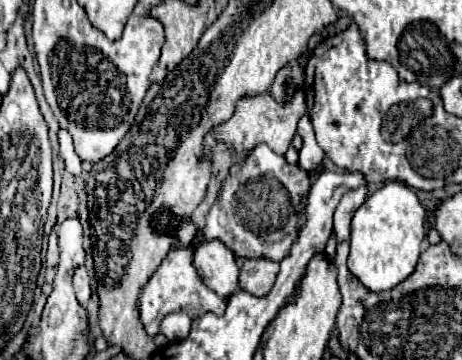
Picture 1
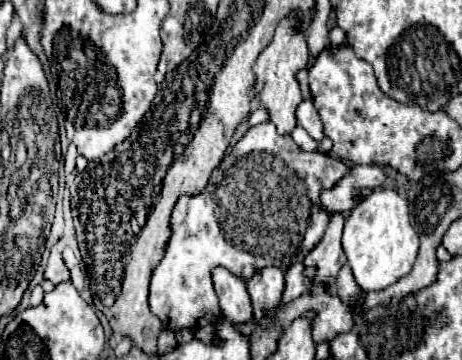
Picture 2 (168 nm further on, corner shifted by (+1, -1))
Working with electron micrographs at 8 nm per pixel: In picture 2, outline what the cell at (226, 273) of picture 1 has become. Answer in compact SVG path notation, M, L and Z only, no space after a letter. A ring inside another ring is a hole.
M215 268L213 284L219 296L219 306L225 318L235 324L245 324L253 318L253 306L247 292L247 284L233 276L225 268Z

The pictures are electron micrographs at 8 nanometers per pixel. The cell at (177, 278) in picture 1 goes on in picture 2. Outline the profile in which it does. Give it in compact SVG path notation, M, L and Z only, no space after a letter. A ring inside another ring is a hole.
M271 122L251 126L213 170L203 192L181 196L175 204L171 238L161 262L151 272L151 312L167 330L201 328L221 316L211 280L213 268L223 266L237 276L253 276L255 264L259 264L259 270L265 266L289 268L299 256L303 260L319 244L317 224L321 240L331 220L325 208L321 214L319 196L347 172L349 166L343 160L323 152L303 152L289 134L279 136Z

